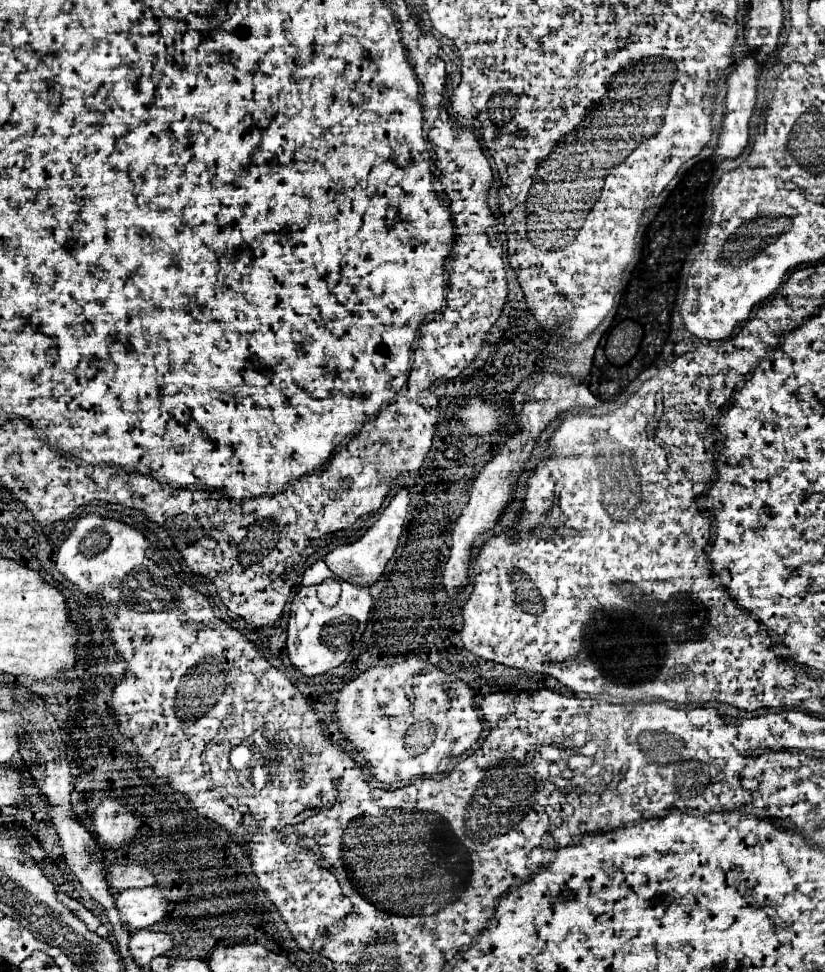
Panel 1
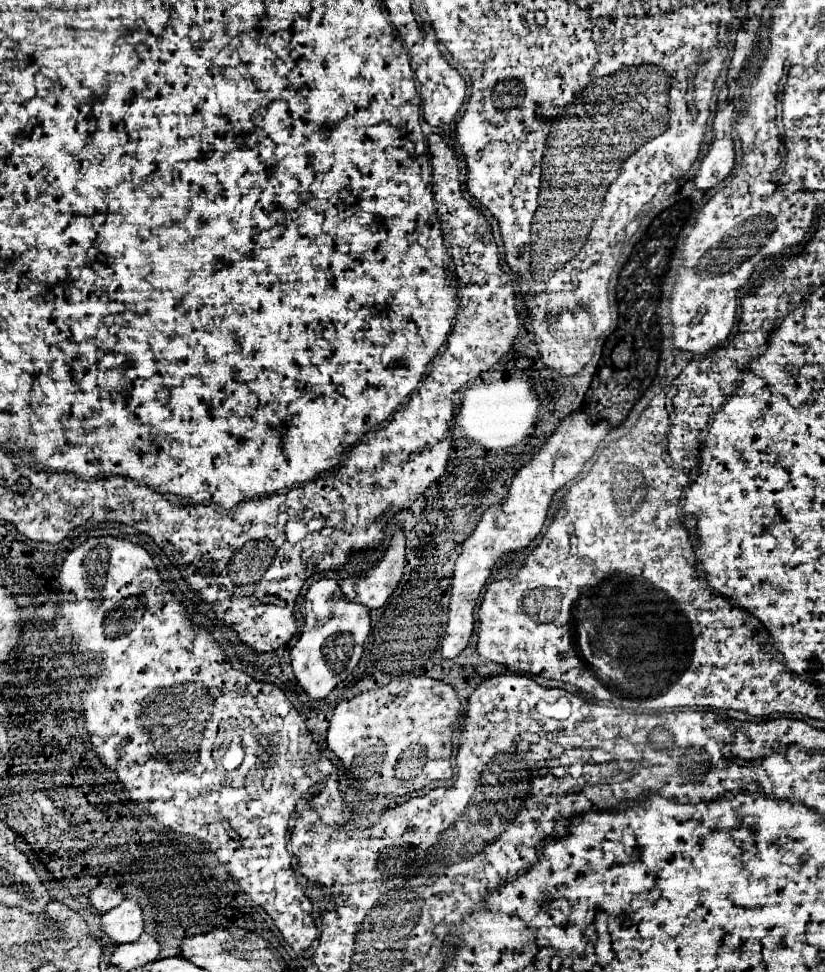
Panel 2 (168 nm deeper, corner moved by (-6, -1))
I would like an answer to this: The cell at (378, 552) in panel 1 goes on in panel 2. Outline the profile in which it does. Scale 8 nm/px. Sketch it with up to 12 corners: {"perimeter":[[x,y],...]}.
{"perimeter":[[404,533],[366,575],[340,581],[348,601],[382,607],[404,569]]}

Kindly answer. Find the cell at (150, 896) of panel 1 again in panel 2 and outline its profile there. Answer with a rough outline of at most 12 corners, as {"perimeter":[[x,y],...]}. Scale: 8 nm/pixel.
{"perimeter":[[124,899],[100,917],[112,943],[132,943],[144,931],[142,909]]}

